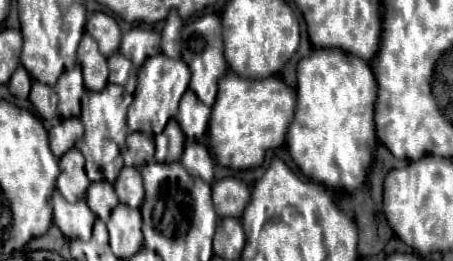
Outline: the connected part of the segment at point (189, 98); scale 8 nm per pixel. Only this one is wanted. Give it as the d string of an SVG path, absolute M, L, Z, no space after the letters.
M186 90L176 114L176 122L180 124L186 138L188 140L202 138L208 130L208 118L210 118L210 108L204 106L204 102L200 102L192 90Z

